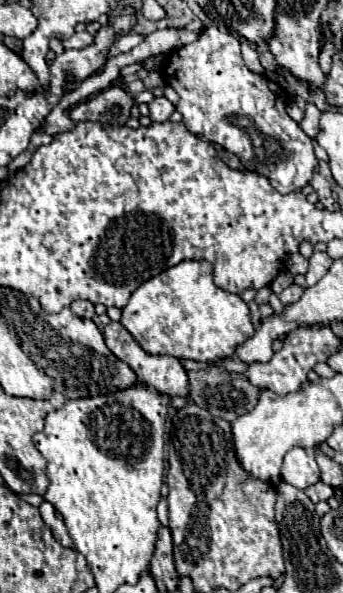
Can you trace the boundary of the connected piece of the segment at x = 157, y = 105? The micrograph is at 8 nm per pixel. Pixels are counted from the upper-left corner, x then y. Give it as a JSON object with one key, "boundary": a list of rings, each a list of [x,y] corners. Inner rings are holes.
{"boundary":[[[155,98],[153,102],[149,102],[149,110],[151,110],[149,118],[153,122],[167,122],[169,116],[175,112],[175,106],[167,98]]]}

